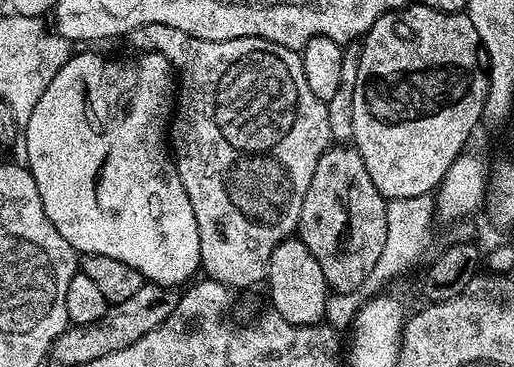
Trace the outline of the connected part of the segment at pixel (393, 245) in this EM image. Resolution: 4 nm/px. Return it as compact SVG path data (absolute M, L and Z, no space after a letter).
M430 195L389 200L386 204L386 212L388 237L384 241L384 250L380 252L380 258L377 259L376 265L372 265L372 273L368 273L365 281L348 293L335 291L327 294L325 322L339 333L353 328L356 313L366 304L366 300L374 298L385 288L382 287L385 283L390 283L397 275L412 270L430 243L430 226L436 223L436 203Z

